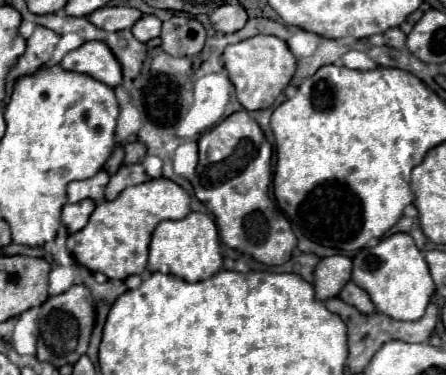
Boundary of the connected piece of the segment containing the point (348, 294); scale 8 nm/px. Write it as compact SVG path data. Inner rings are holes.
M351 280L341 288L339 298L345 300L347 304L355 306L355 308L357 308L359 312L363 312L363 314L373 314L373 312L375 312L375 306L373 306L373 302L369 300L369 294L367 294L365 290L361 290L357 284L353 284Z

